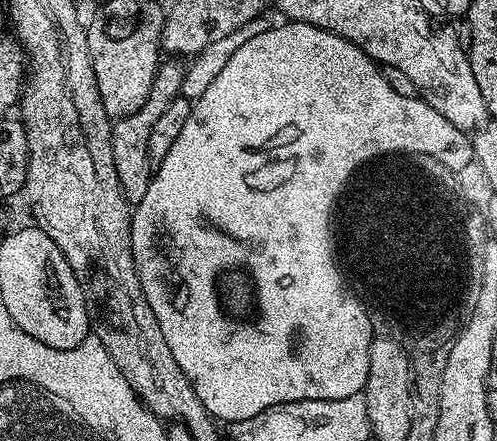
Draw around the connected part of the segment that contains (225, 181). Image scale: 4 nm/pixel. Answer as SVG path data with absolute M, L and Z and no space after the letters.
M276 23L265 34L257 34L257 38L233 50L221 74L209 82L209 90L193 101L181 135L154 169L149 190L145 190L145 198L134 205L131 218L131 249L149 310L153 310L157 326L161 326L161 334L165 334L165 342L177 366L185 370L185 378L189 378L197 398L201 398L201 406L205 406L207 413L219 422L248 420L298 400L349 398L360 395L366 386L369 346L373 339L369 318L362 304L347 296L348 281L341 274L335 274L331 244L327 244L327 212L331 212L331 204L335 201L335 192L339 192L339 184L343 184L343 176L347 176L359 160L371 162L388 154L429 155L456 174L473 164L472 137L453 126L445 114L437 114L437 110L423 99L397 94L397 90L393 90L384 78L383 68L356 44L312 24L282 23Z

